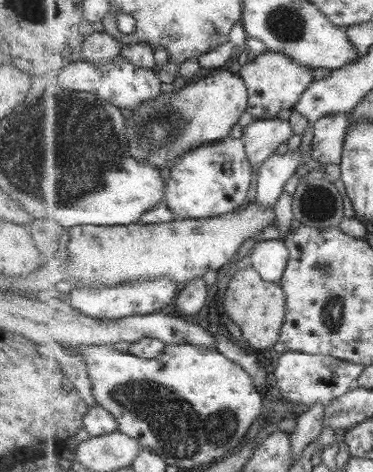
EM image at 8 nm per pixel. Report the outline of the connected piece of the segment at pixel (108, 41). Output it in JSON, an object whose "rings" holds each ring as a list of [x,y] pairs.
{"rings":[[[85,30],[85,42],[82,55],[85,61],[103,64],[122,54],[124,44],[113,35],[103,32]]]}

